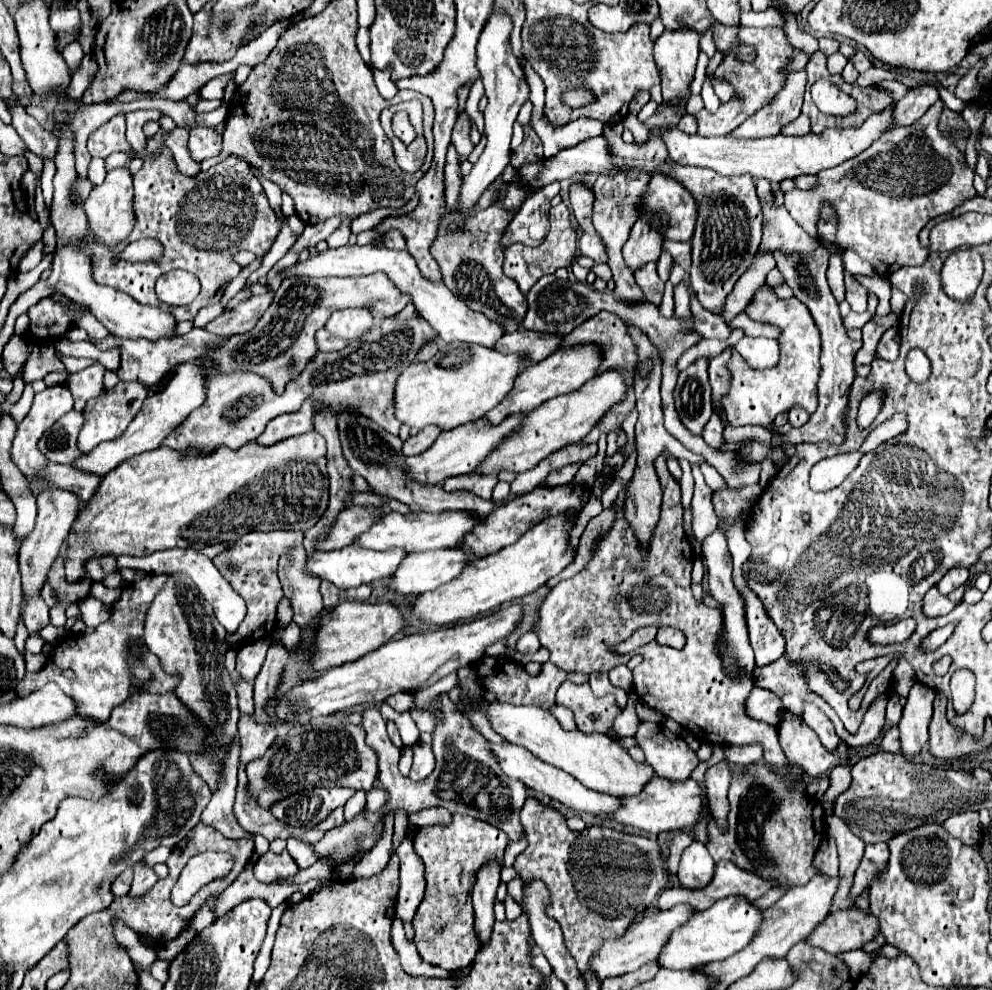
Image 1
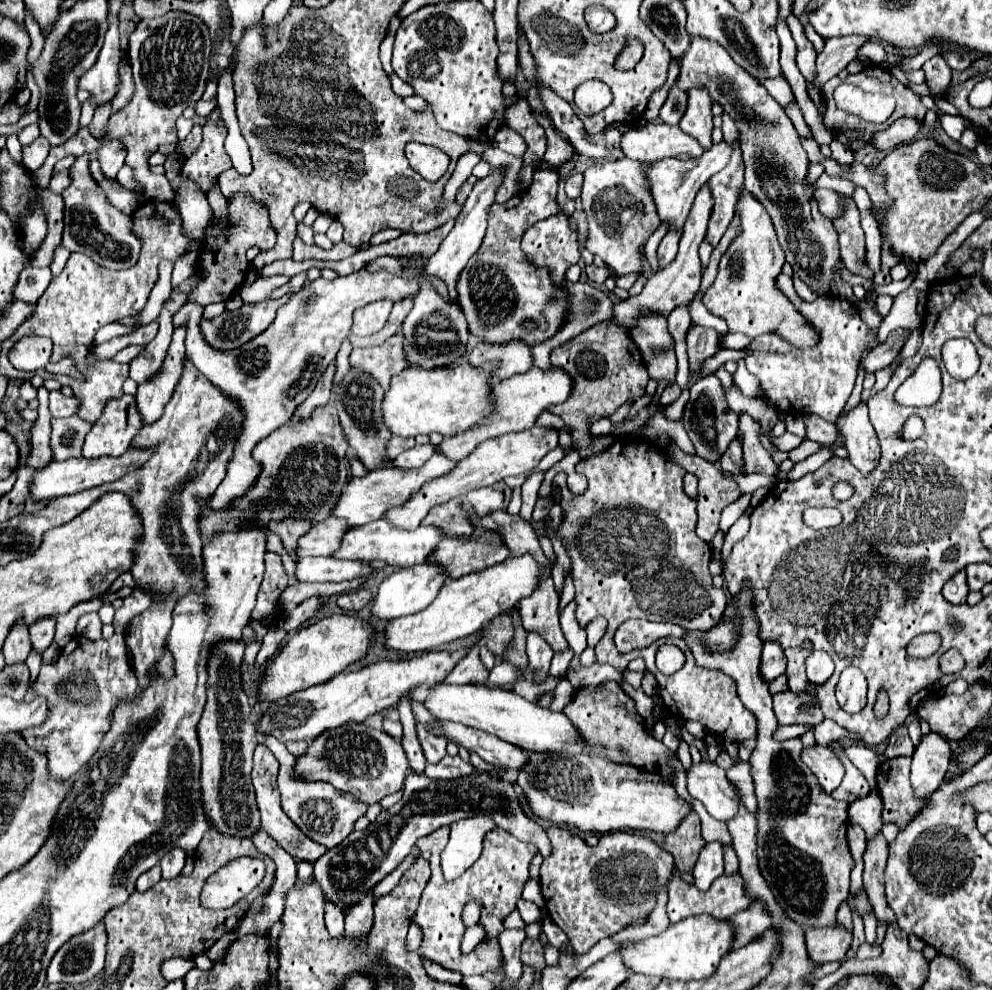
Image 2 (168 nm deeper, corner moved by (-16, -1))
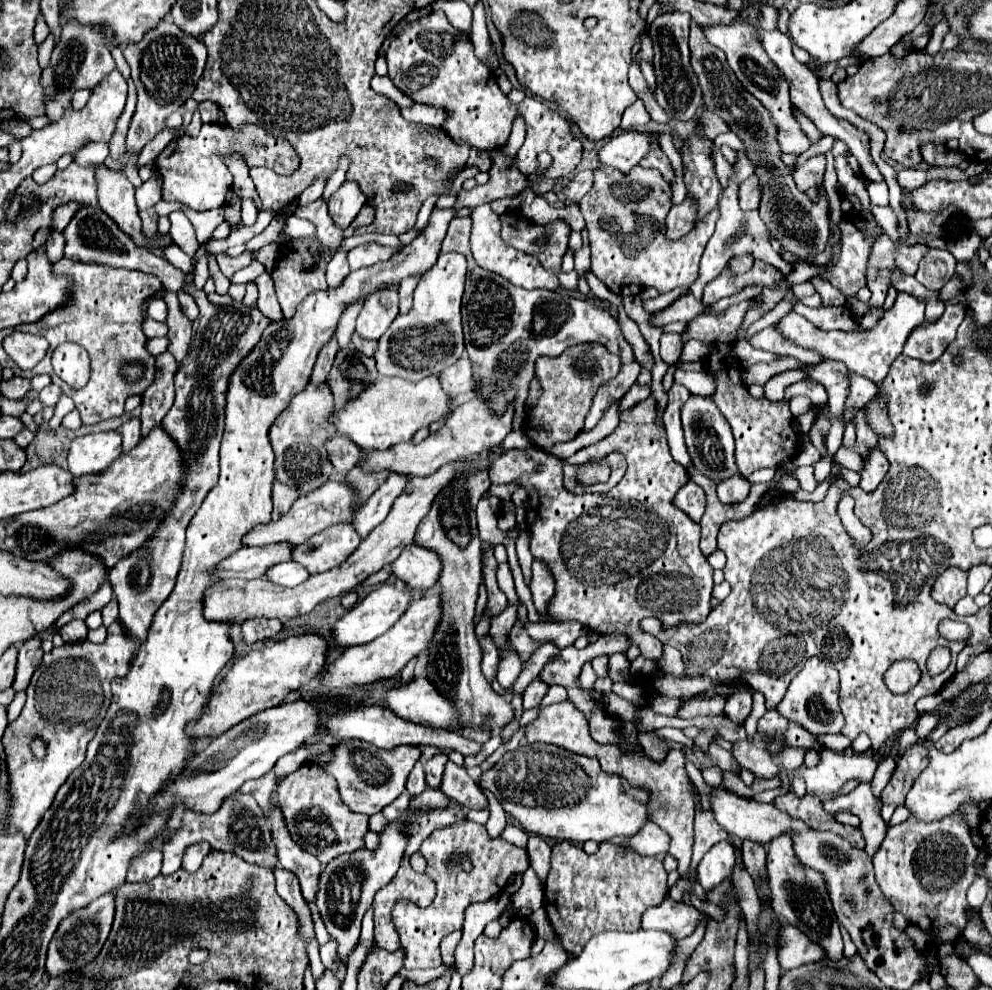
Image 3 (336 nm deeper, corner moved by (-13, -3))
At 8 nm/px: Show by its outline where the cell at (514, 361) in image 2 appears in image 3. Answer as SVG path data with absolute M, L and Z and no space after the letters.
M459 358L453 366L439 372L439 382L441 382L441 388L447 392L449 398L453 398L457 394L473 392L471 362L467 358Z

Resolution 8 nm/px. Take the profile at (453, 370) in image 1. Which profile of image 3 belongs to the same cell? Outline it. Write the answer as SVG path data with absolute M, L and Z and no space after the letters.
M429 376L419 382L403 382L401 378L377 378L371 386L359 392L357 398L351 398L339 412L333 412L331 416L339 436L347 436L363 450L387 450L397 442L409 442L419 428L429 426L431 422L447 416L447 412L449 412L449 396L441 390L437 376Z

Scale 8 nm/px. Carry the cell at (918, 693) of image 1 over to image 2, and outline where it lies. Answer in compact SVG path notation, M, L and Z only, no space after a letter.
M928 732L920 738L912 754L912 776L910 782L916 790L916 796L924 798L932 794L938 784L944 780L950 764L950 746L948 740L936 732Z

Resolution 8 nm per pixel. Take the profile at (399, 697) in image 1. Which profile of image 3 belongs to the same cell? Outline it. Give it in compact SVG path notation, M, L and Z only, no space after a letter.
M439 754L439 756L425 762L425 778L427 778L429 788L439 790L441 778L443 778L443 768L445 768L447 762L449 762L449 758L445 754Z

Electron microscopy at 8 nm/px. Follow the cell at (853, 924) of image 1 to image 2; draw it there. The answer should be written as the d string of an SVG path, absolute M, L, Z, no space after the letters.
M836 922L828 928L808 928L806 930L806 948L816 964L844 960L852 944L852 932Z

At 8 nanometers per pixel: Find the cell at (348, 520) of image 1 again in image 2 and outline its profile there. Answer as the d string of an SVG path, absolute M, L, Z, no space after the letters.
M334 516L320 524L312 524L310 532L300 538L298 556L334 556L348 530L348 524Z

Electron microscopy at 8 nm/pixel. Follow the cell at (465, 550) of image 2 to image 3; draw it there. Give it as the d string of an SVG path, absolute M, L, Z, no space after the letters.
M411 542L391 564L391 570L399 580L411 584L413 590L425 592L437 584L437 578L441 574L441 560L431 554L431 550L425 550L423 546Z

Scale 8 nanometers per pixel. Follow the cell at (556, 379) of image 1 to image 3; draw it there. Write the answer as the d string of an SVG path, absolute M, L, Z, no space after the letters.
M479 398L469 400L467 404L455 408L449 416L447 422L435 432L429 434L423 442L413 444L413 442L401 442L397 446L391 446L389 450L381 450L381 452L373 452L373 450L365 450L361 452L361 468L363 472L395 472L395 474L407 474L407 476L429 476L433 472L437 472L443 464L449 462L457 462L463 458L473 458L473 454L481 454L489 448L495 448L509 432L511 432L511 420L513 420L513 408L509 408L501 418L497 418L497 414L493 416L487 408L489 402L481 402Z

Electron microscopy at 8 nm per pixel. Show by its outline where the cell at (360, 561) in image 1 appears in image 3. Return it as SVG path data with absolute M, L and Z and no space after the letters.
M281 562L265 570L265 580L279 586L287 586L287 588L299 586L301 582L305 582L307 576L309 574L305 574L305 568L297 566L297 562Z

